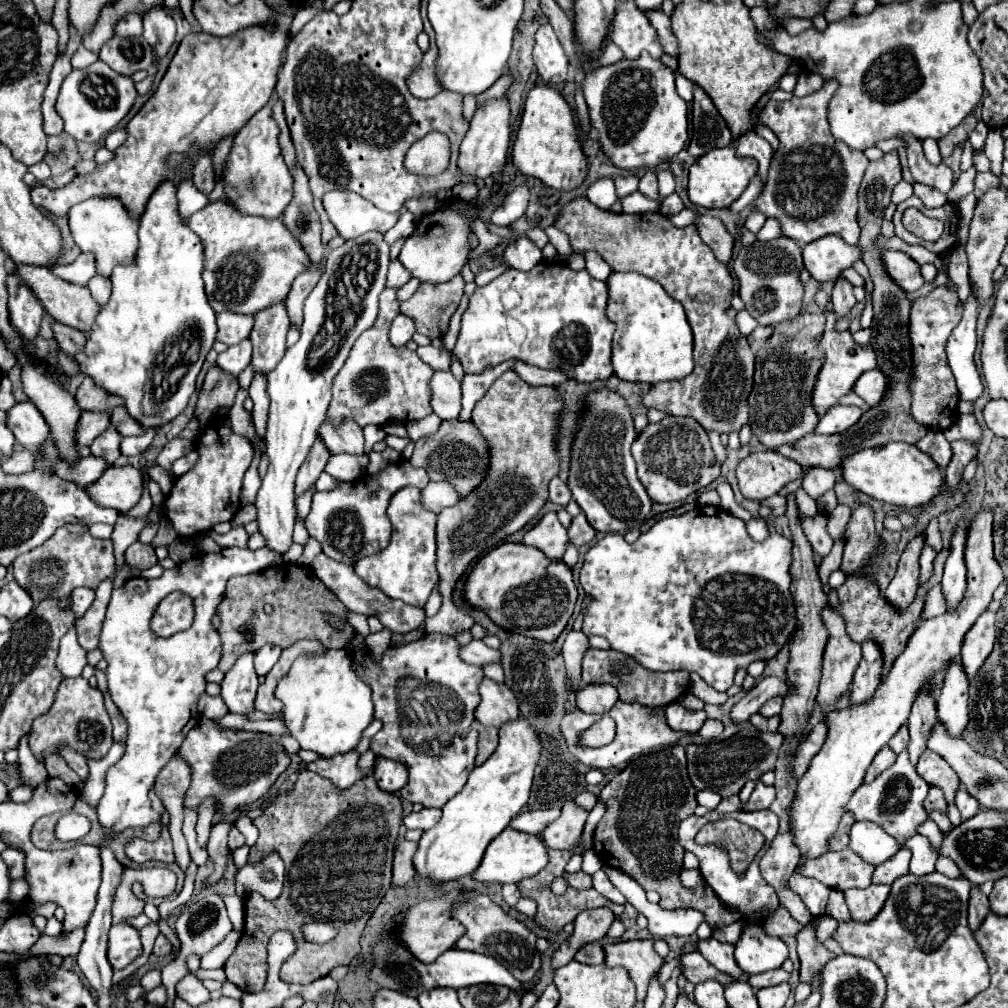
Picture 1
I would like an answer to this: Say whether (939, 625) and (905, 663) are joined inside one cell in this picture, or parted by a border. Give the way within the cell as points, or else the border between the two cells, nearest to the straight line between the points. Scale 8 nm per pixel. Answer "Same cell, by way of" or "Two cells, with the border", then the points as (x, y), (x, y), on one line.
Same cell, by way of (925, 638)

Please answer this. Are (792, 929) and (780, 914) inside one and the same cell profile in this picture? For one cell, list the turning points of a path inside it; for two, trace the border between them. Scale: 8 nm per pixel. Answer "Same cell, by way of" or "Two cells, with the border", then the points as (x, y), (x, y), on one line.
Same cell, by way of (787, 922)

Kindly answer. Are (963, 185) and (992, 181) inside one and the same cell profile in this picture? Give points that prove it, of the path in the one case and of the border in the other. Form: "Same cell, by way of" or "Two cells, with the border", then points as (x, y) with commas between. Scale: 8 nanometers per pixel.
Two cells, with the border (975, 193), (974, 180), (978, 172)

